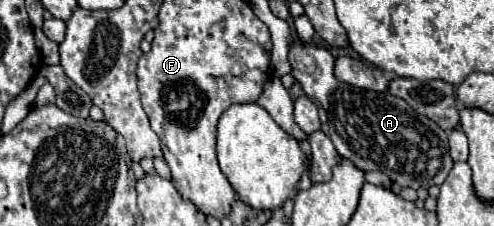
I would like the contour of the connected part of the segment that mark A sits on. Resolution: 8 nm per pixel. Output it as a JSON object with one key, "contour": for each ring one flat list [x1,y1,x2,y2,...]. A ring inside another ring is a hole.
{"contour":[[293,40,289,62,293,66,291,74,305,94,327,110,331,126,329,138,343,158,351,160,363,172,381,170,399,186,411,186,415,190,429,188,431,184,441,186,445,182,453,160,449,156,447,132,433,120,417,114,405,100,389,92,371,92,339,82,333,74,335,58,321,46]]}

